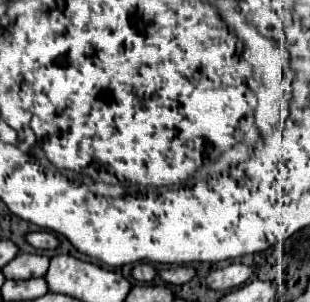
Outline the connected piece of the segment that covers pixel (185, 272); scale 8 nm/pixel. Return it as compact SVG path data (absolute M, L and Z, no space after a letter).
M173 266L159 272L159 278L167 284L185 284L195 276L195 268L191 266Z

